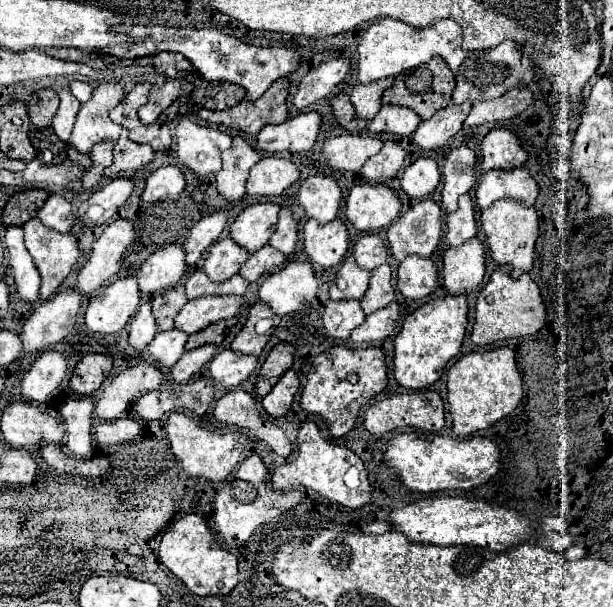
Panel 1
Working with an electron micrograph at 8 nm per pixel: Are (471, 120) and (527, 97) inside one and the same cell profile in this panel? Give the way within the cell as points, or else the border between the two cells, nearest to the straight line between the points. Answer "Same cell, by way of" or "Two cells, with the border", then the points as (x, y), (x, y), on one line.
Same cell, by way of (499, 105)

